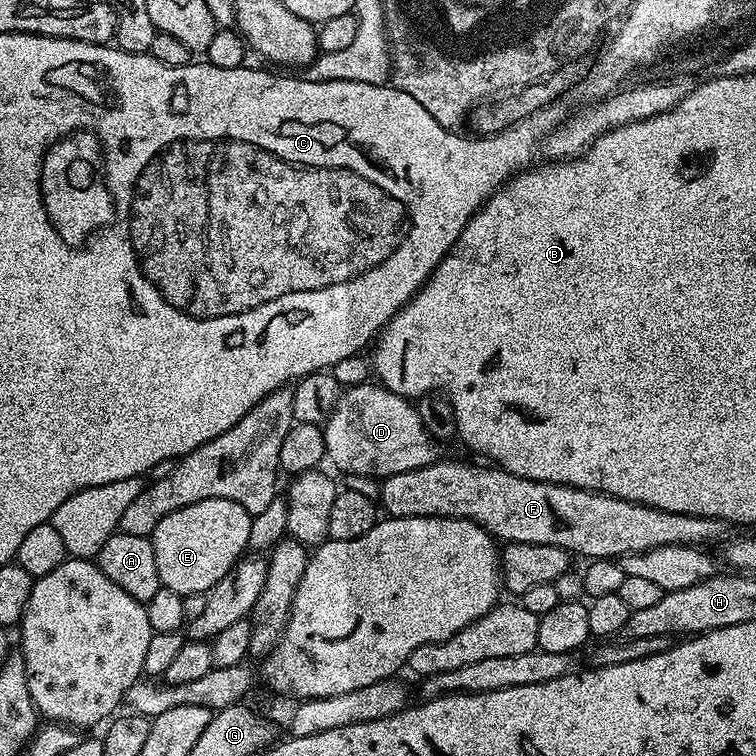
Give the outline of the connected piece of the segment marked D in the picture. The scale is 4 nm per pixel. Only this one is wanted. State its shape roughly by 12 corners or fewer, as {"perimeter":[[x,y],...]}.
{"perimeter":[[379,383],[345,387],[322,448],[375,478],[436,463],[417,405]]}

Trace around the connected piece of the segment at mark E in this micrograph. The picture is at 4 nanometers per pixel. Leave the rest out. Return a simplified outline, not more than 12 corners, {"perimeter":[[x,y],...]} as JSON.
{"perimeter":[[194,502],[150,537],[161,585],[208,592],[245,555],[238,502]]}

